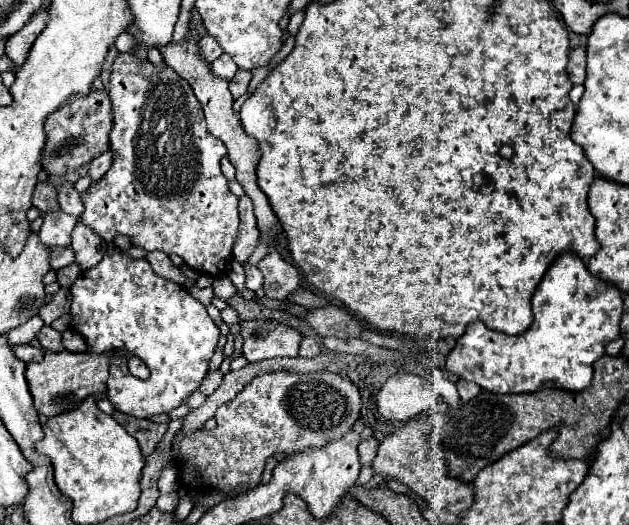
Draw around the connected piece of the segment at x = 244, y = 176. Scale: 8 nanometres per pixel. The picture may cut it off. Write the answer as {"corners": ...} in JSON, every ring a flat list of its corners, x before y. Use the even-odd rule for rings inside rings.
{"corners":[[189,28,189,38,183,38,183,40,179,40,179,42,171,42,171,44,167,44,167,46,161,46,159,52,163,54,163,60,165,60,181,78,185,78,185,80,191,84,191,88,193,88,197,100,199,100,201,106,203,106,203,112,205,112,205,118,207,118,207,130,209,130,213,136,221,138,221,142,227,146,227,150,229,150,227,156,229,156,231,164,233,164,235,170,237,170,237,176,235,176,235,178,237,178,237,182,243,186,245,194,253,200,255,216,257,216,257,226,259,226,259,230,261,230,261,238,263,238,263,240,269,240,269,242,273,244,273,242,275,242,275,238,273,238,273,236,275,236,275,228,279,228,281,224,279,224,277,216,273,214,267,196,265,196,265,194,261,192,261,188,257,186,255,168,257,168,257,162,259,162,259,156,261,156,259,146,257,146,257,140,245,134,245,130,243,130,243,126,241,126,241,122,239,122,239,116,237,116,235,110,231,108,231,106,233,106,233,96,231,96,231,92,229,92,229,88,227,88,229,82,225,82,225,78,217,78,217,76,211,72,211,64,209,64,209,62,205,64,205,58,201,58,201,54,199,54,197,48,199,48,199,46,197,46,197,38,195,38,195,28]]}

